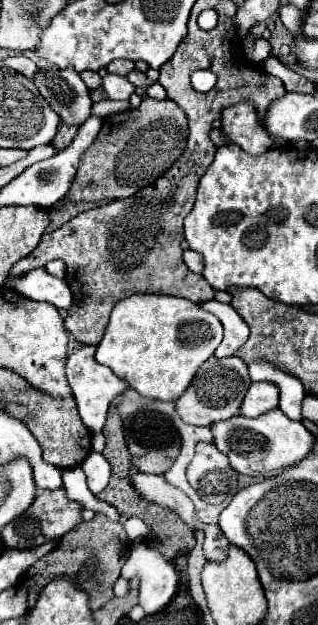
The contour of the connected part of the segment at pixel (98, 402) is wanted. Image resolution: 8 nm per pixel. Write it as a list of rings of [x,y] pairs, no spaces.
[[[82,346],[74,354],[70,354],[66,360],[66,376],[68,376],[68,384],[72,386],[72,394],[76,398],[82,422],[92,432],[102,432],[112,400],[128,388],[128,382],[118,378],[108,366],[98,364],[94,358],[94,352],[96,352],[96,346]]]

